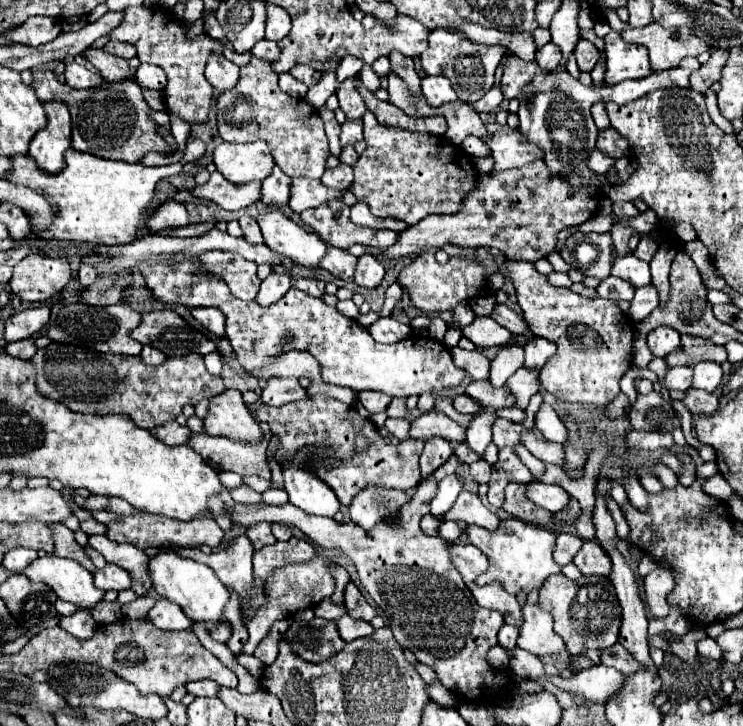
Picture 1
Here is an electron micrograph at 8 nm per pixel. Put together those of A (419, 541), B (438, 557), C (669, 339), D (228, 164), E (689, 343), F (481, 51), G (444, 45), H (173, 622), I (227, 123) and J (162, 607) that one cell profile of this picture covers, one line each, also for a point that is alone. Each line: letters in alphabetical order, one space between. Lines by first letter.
A B
C
D
E
F G
H J
I

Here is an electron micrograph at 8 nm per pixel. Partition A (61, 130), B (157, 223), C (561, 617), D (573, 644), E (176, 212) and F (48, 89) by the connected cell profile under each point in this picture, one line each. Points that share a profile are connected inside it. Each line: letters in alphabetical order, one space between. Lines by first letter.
A
B E
C D
F

